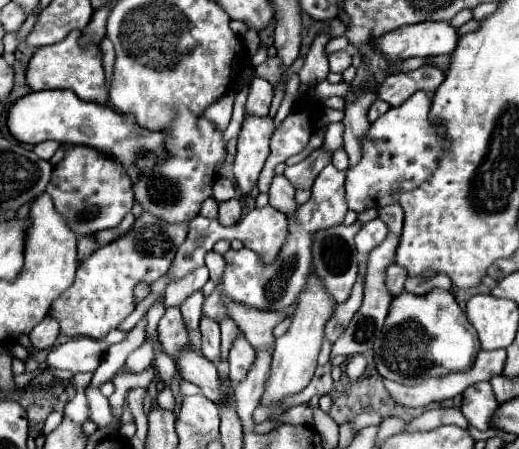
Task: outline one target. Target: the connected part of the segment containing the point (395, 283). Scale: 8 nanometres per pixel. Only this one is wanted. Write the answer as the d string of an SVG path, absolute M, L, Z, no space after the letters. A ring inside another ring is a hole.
M391 264L387 268L387 288L393 296L397 296L401 290L403 290L403 284L405 284L405 268L403 266L397 266L397 264Z

